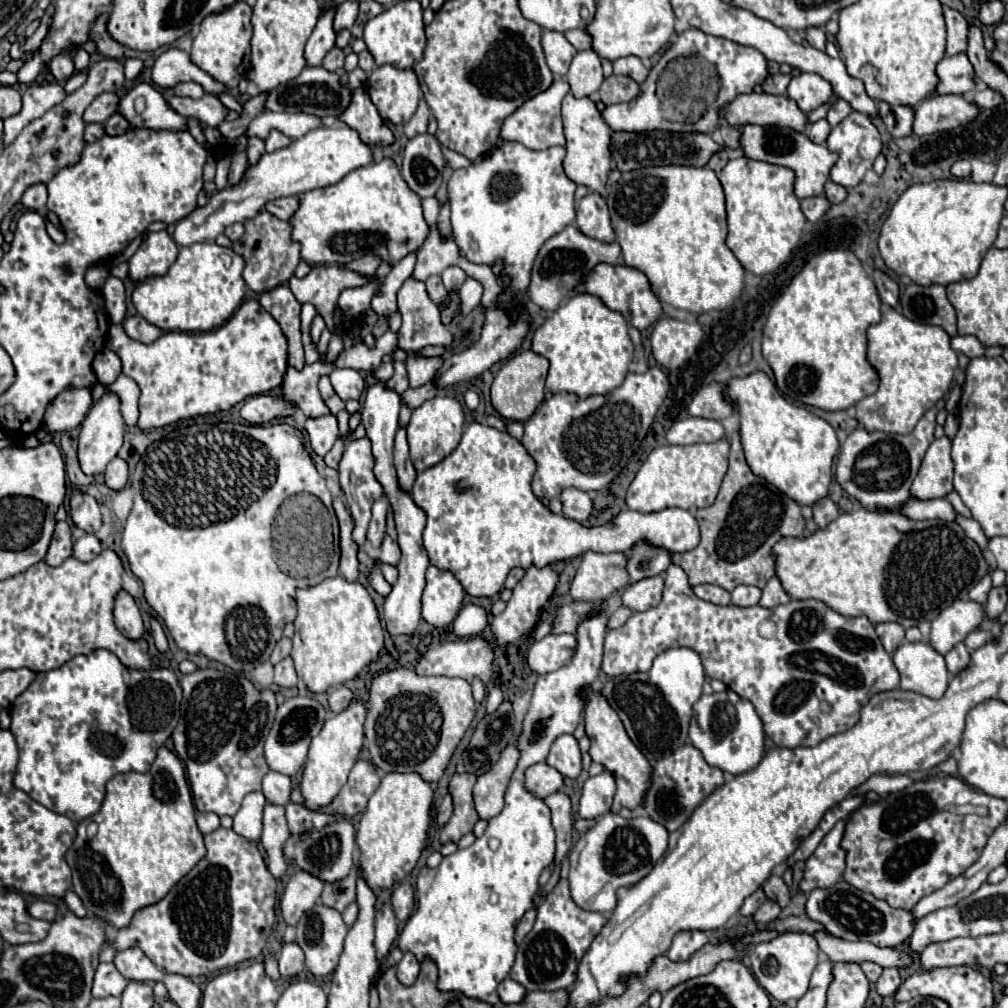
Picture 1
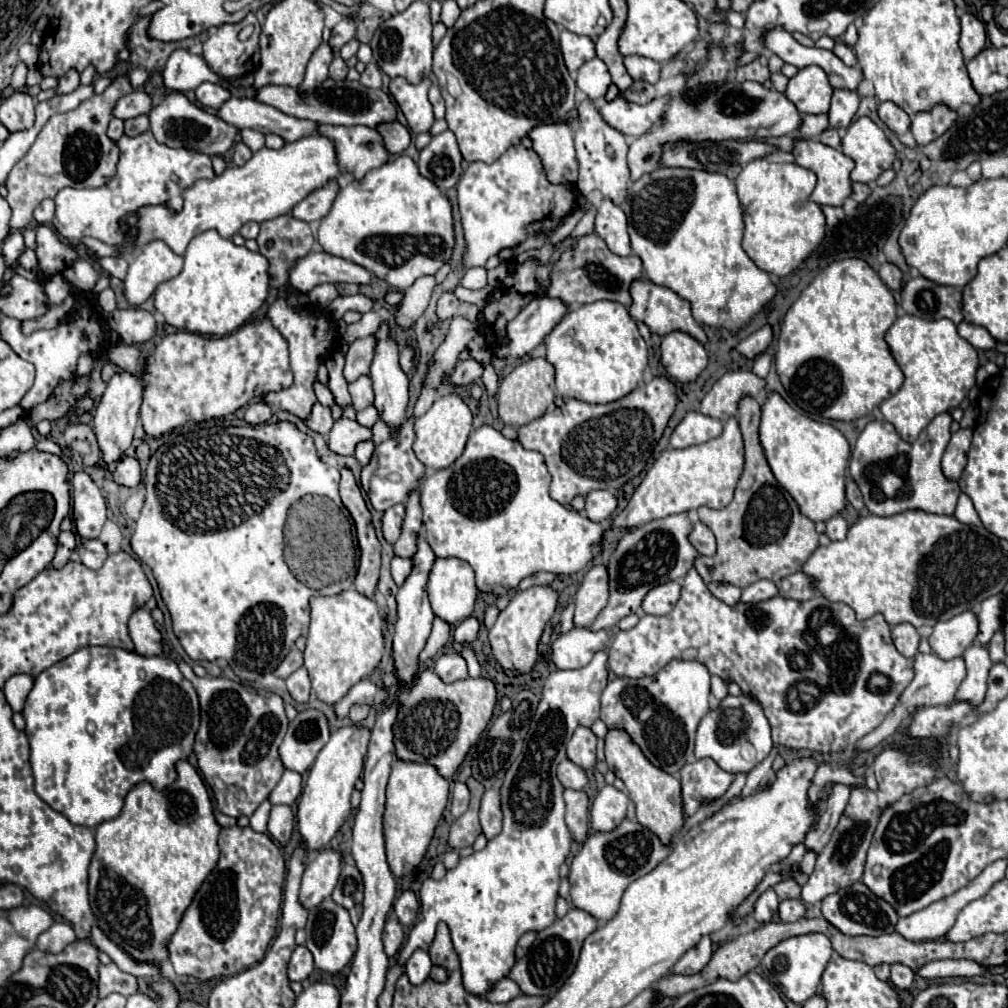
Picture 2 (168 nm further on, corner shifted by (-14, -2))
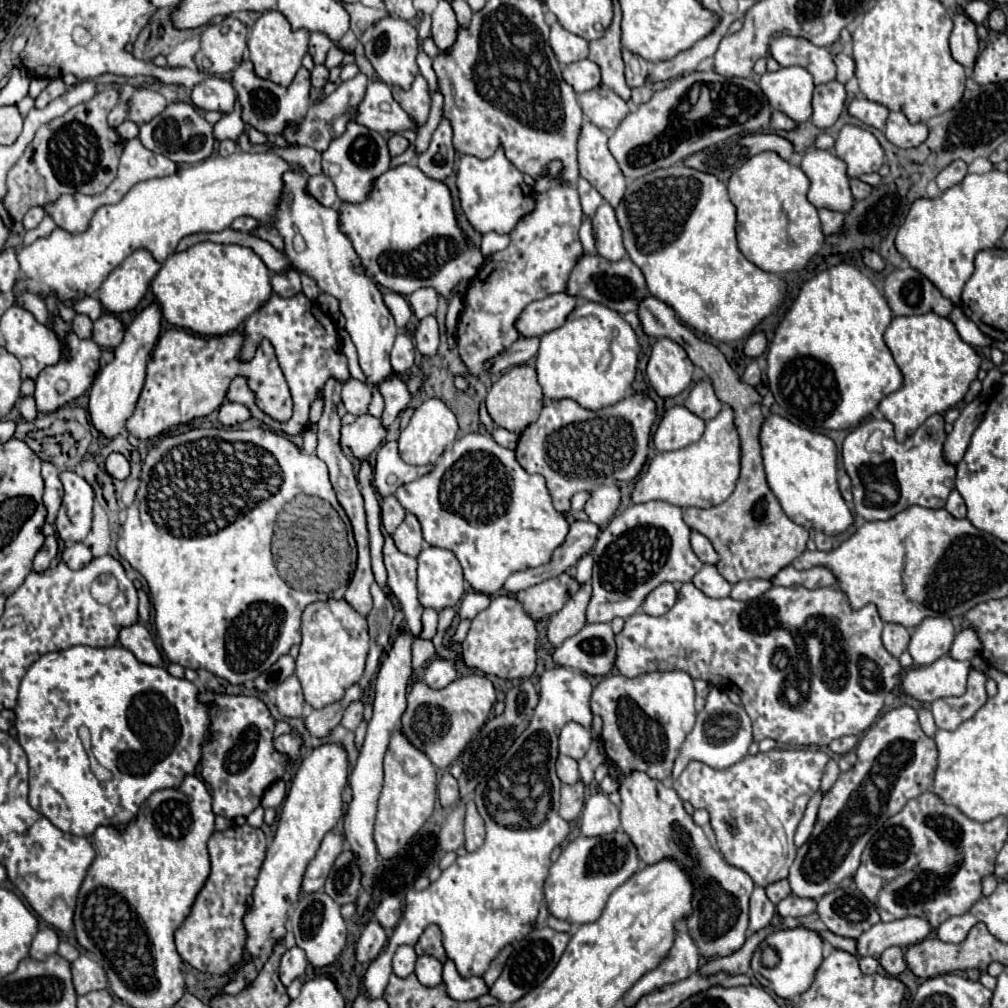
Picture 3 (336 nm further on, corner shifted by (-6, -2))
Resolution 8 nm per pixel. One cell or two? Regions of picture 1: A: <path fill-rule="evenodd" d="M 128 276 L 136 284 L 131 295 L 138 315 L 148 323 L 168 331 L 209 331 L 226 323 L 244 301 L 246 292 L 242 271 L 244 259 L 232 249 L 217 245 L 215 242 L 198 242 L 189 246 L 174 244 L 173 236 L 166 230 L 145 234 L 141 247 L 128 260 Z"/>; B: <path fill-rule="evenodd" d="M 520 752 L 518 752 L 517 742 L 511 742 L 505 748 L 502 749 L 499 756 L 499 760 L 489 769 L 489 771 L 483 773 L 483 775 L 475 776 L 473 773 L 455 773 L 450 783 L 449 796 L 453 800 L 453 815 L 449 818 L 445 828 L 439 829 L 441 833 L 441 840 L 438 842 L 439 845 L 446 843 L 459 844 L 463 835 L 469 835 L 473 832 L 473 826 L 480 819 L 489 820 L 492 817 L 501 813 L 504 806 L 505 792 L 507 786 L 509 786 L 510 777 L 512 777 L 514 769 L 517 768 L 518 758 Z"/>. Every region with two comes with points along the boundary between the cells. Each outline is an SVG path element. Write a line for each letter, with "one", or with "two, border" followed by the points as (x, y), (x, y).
A: two, border (180, 246), (176, 258), (163, 274), (147, 276), (136, 284)
B: two, border (478, 776), (472, 788), (472, 796), (474, 809), (480, 818)

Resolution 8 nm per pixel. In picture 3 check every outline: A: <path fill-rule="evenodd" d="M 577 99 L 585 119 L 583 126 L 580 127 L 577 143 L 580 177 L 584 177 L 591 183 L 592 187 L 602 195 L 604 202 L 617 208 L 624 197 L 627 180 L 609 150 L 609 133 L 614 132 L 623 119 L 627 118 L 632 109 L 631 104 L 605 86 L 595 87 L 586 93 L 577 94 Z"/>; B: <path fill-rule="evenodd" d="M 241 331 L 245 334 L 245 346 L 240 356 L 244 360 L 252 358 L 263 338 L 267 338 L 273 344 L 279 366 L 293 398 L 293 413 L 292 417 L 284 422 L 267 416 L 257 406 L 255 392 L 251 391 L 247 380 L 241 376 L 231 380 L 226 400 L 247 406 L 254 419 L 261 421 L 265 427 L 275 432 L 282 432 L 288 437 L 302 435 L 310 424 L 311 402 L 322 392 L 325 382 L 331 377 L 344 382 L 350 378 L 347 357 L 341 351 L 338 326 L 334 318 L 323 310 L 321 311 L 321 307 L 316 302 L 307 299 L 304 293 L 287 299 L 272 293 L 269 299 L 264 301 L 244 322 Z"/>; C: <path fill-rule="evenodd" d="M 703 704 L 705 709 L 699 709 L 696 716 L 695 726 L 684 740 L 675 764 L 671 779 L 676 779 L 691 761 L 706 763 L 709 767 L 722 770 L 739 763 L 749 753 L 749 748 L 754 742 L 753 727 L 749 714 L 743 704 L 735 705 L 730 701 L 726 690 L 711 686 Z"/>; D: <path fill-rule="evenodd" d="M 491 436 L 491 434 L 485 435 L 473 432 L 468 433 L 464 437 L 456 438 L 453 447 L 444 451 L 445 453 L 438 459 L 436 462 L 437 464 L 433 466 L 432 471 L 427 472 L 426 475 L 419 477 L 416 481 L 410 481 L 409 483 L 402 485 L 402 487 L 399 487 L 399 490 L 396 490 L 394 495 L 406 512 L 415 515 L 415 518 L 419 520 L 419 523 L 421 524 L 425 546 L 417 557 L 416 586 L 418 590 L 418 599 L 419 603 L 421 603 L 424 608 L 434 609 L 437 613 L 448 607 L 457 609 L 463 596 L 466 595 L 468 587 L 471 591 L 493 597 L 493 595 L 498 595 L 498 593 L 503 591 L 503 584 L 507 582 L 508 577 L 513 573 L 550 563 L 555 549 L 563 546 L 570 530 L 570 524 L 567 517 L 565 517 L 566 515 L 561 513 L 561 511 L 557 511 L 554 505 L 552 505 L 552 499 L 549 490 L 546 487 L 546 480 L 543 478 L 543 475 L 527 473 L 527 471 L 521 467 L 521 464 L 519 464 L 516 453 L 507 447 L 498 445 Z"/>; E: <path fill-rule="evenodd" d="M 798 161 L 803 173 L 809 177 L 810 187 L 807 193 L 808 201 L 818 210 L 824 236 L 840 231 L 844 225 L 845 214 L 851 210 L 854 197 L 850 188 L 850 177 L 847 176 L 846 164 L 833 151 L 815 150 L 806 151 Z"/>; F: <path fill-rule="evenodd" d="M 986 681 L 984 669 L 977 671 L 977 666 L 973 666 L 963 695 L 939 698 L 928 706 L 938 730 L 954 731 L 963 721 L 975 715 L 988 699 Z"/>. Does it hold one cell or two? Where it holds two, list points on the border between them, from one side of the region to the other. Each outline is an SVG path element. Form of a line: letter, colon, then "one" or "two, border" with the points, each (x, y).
A: two, border (585, 120), (588, 119), (601, 129), (609, 132)
B: one
C: one
D: two, border (425, 545), (439, 546), (448, 550), (457, 559), (467, 587)
E: two, border (817, 209), (819, 207), (829, 208), (844, 214)
F: one

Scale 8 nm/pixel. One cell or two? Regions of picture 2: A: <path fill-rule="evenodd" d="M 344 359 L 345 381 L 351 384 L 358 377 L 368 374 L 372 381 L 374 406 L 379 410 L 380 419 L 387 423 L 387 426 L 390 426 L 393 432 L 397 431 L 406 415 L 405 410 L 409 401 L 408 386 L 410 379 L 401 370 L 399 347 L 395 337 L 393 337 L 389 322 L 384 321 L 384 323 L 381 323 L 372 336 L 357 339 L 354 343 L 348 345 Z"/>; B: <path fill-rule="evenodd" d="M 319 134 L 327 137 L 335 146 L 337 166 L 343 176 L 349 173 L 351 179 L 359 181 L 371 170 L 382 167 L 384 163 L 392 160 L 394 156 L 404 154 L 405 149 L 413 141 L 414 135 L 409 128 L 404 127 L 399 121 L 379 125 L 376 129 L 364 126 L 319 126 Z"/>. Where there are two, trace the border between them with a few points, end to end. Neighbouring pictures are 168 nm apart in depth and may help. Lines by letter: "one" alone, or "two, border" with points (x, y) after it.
A: two, border (372, 335), (374, 348), (368, 367), (368, 374)
B: two, border (376, 128), (382, 137), (386, 150), (393, 156)

